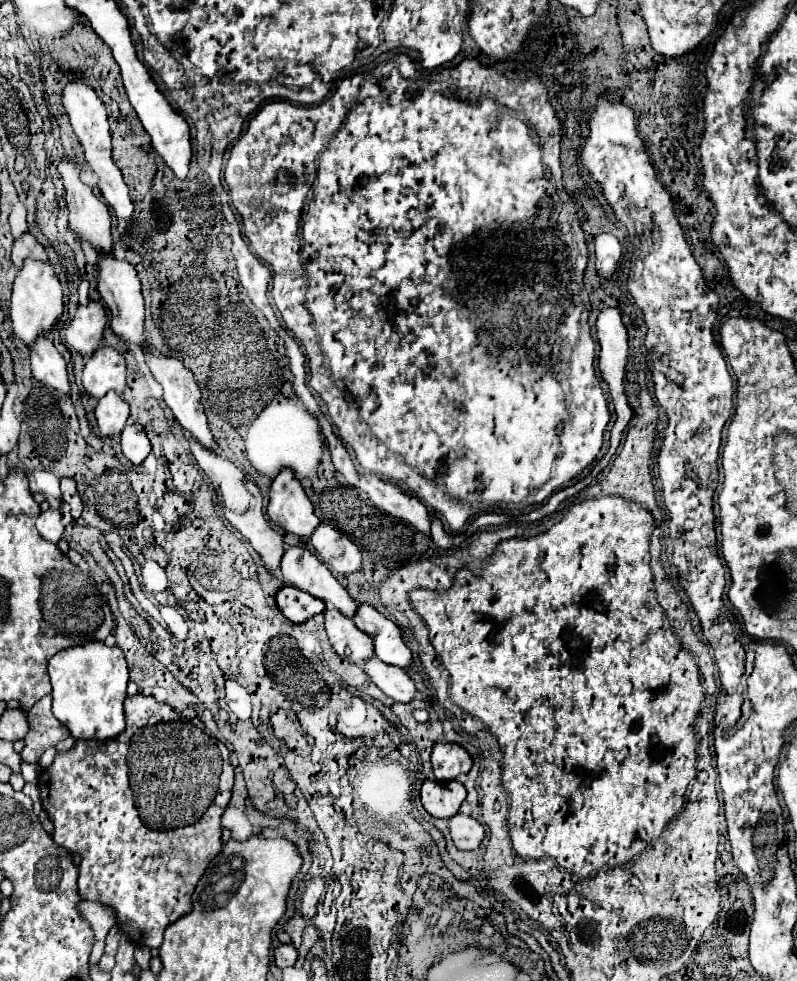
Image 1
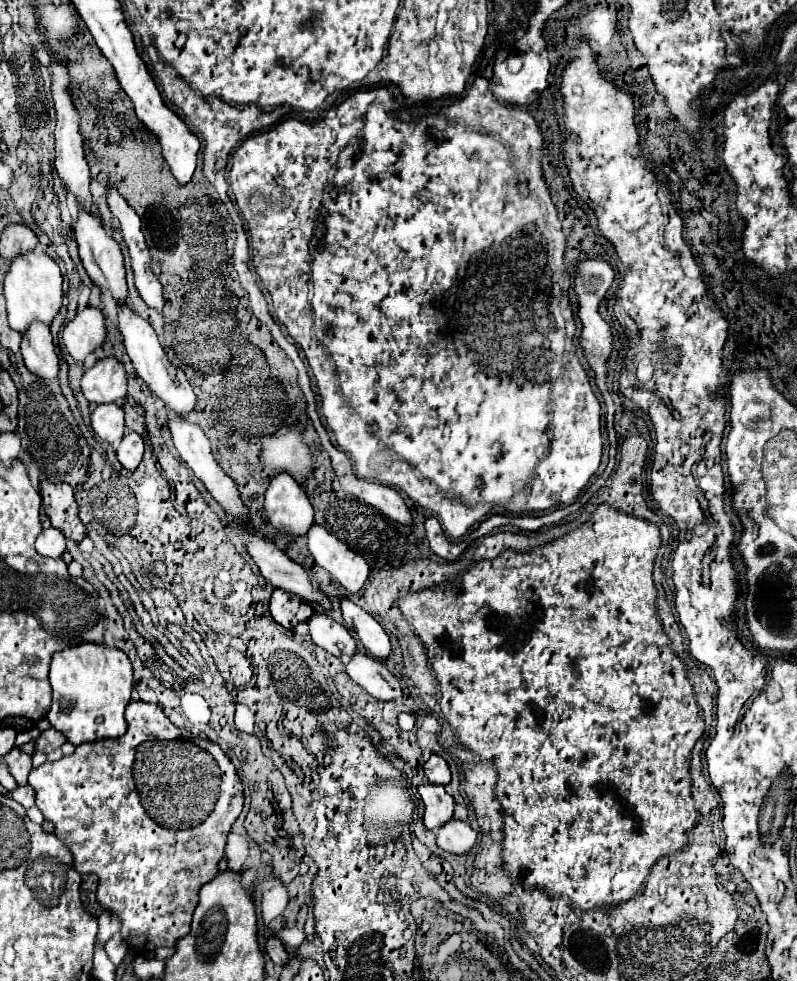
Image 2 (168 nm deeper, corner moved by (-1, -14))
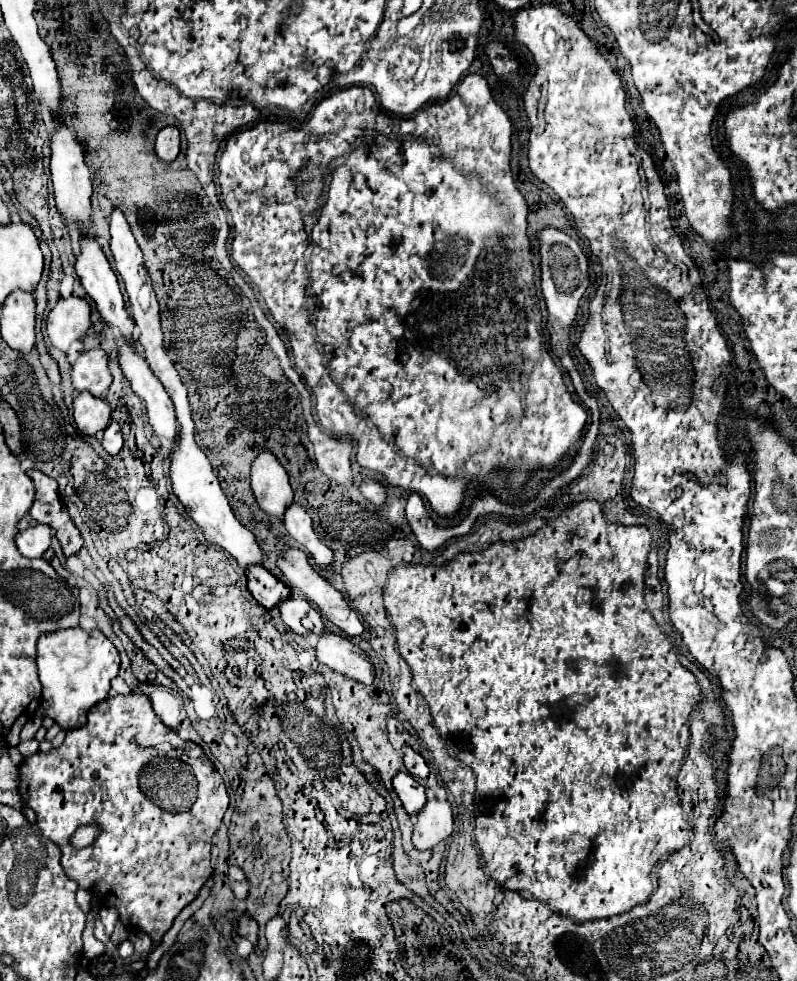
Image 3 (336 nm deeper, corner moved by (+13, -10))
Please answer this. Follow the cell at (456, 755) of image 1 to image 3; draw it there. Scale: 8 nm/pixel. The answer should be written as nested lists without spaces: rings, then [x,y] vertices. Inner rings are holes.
[[[404,747],[404,765],[406,765],[408,773],[414,775],[414,779],[426,779],[430,773],[424,757],[420,753],[416,753],[412,747]]]

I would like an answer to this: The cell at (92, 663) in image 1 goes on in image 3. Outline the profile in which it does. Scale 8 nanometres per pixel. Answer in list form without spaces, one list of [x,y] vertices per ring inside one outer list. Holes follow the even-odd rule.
[[[80,627],[56,633],[44,633],[38,639],[38,677],[42,683],[40,709],[46,717],[54,719],[62,729],[78,729],[86,723],[88,711],[104,701],[110,691],[110,681],[118,675],[120,657],[110,639],[100,631],[86,633]]]

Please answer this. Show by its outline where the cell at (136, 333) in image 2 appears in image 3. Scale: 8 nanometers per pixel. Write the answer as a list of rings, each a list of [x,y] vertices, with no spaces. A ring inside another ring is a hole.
[[[80,237],[80,253],[76,255],[76,275],[80,277],[80,283],[82,287],[86,289],[86,293],[94,299],[102,319],[110,325],[110,327],[116,327],[120,337],[126,339],[128,343],[136,343],[134,339],[134,321],[132,317],[128,315],[128,309],[126,309],[126,303],[122,299],[122,293],[120,293],[120,287],[118,287],[118,281],[116,281],[116,275],[114,271],[110,269],[100,245],[92,239],[92,237]]]

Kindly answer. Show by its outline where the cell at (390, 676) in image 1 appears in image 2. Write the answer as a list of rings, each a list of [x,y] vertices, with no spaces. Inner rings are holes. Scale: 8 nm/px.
[[[356,651],[346,661],[346,673],[352,681],[356,681],[362,689],[380,701],[394,701],[402,697],[400,681],[372,655]]]

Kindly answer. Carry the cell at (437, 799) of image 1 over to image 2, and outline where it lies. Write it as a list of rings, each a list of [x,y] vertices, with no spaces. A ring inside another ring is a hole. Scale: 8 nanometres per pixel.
[[[422,783],[418,785],[418,793],[424,801],[424,825],[432,831],[440,829],[448,819],[452,819],[452,809],[454,809],[454,799],[444,791],[442,785],[432,785],[432,783]]]

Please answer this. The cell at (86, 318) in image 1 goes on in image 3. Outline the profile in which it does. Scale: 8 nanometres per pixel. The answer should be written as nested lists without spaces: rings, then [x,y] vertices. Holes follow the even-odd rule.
[[[72,295],[68,299],[60,299],[48,313],[46,333],[52,345],[66,353],[74,341],[84,339],[90,325],[92,321],[88,301]]]

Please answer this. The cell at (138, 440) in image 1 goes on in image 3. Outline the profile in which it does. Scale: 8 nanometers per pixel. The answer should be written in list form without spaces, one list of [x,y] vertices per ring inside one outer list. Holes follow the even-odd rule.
[[[112,421],[106,431],[104,431],[104,441],[102,441],[102,447],[110,453],[110,455],[118,455],[122,451],[122,445],[124,445],[124,439],[122,439],[122,431],[120,431],[120,425],[116,421]]]

